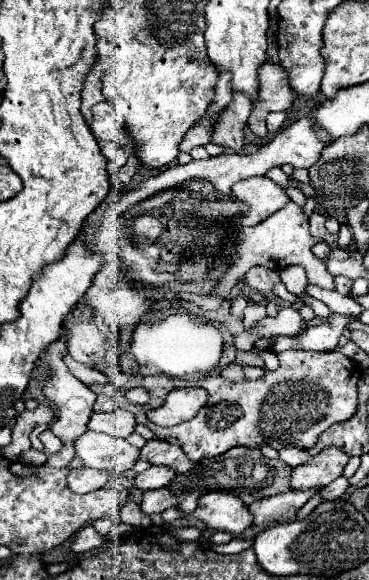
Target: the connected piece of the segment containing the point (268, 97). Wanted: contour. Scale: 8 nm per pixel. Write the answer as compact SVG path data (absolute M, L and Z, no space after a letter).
M271 62L261 64L257 70L257 80L259 80L259 92L253 102L247 126L253 130L253 134L267 136L267 126L265 126L267 114L277 110L289 110L297 94L289 88L285 70L279 64Z

